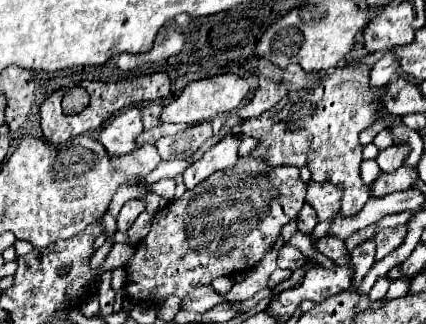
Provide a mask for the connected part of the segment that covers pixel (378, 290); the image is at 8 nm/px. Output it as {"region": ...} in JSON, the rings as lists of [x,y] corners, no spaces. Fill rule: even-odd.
{"region":[[[378,278],[376,284],[374,284],[374,288],[370,290],[368,298],[370,300],[382,300],[386,296],[386,292],[388,292],[388,286],[390,286],[390,282],[386,278]]]}

